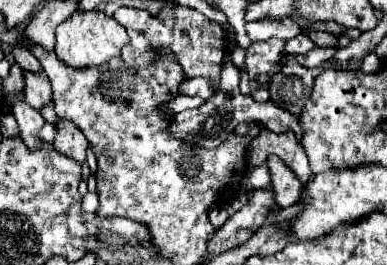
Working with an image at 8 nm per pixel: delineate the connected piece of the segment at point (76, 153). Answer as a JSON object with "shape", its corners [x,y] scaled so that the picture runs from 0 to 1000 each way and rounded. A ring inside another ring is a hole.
{"shape":[[[160,449],[150,464],[150,509],[140,525],[140,562],[150,577],[212,615],[222,600],[222,555],[227,555],[227,532],[222,532],[217,502],[191,464]]]}

